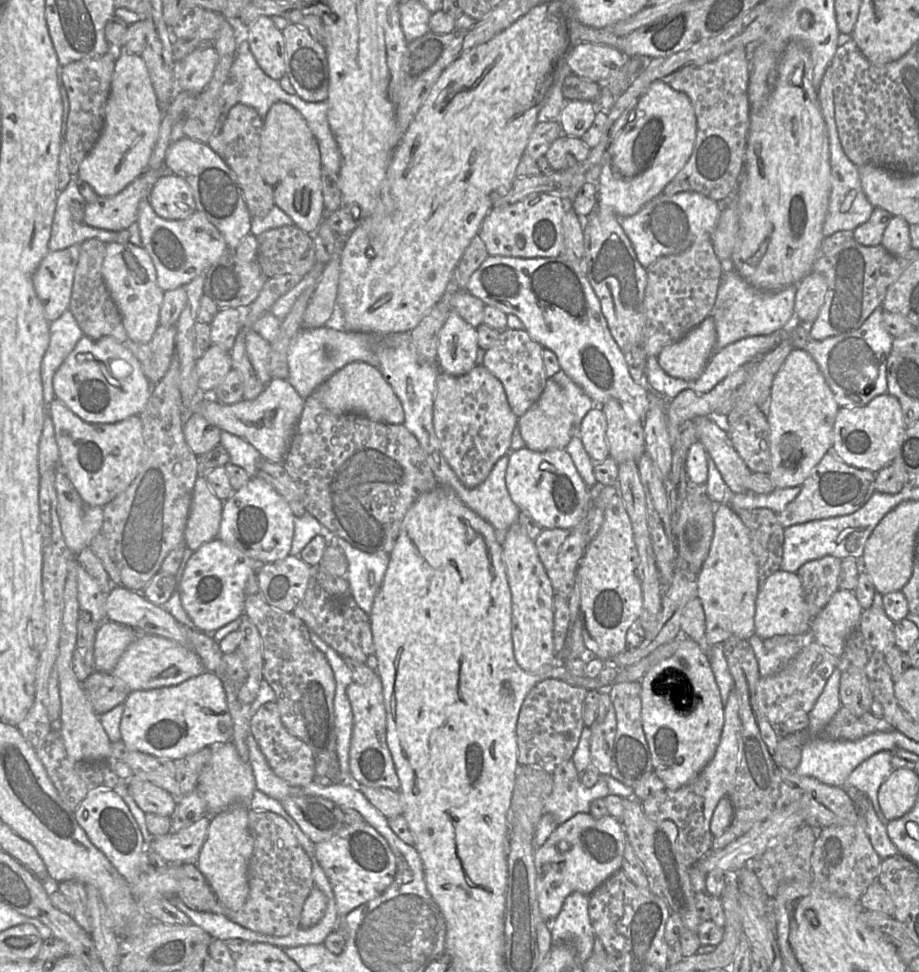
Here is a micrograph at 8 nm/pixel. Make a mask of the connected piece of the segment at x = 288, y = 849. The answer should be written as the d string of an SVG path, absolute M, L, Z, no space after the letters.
M249 810L248 819L254 849L248 865L247 900L239 910L231 910L217 899L212 911L254 932L284 937L299 927L303 905L314 886L312 862L282 816Z

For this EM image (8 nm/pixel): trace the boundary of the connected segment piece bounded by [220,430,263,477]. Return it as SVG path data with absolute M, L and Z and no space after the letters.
M221 430L220 444L229 454L229 463L242 467L251 477L257 476L261 454L246 440Z

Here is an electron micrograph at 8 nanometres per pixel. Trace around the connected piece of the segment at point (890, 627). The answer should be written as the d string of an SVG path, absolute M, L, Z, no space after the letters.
M871 606L863 610L857 629L875 650L886 655L895 645L894 624L883 606Z

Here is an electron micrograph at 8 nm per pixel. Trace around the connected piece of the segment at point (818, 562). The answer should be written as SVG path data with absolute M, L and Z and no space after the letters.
M824 556L804 563L797 571L811 616L816 616L839 589L842 560Z

